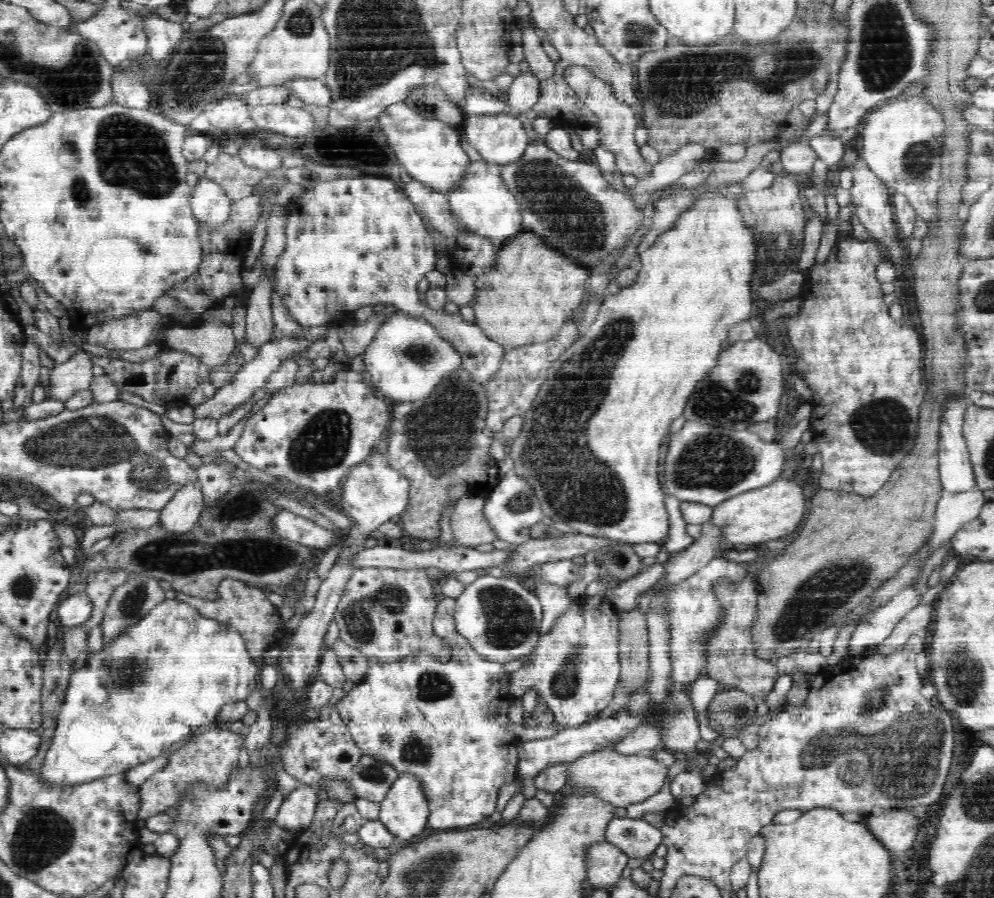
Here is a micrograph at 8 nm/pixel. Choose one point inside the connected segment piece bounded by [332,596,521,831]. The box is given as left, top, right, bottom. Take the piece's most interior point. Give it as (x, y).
(446, 723)

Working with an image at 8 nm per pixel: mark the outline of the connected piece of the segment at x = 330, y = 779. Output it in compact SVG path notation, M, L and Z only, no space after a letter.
M322 775L315 783L309 785L315 792L316 803L336 805L336 812L343 806L355 804L359 800L358 793L348 777Z

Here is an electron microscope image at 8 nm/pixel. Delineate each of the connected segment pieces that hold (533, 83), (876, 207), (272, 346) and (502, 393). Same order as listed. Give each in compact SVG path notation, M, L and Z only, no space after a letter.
M530 67L528 70L520 71L506 91L508 96L506 110L516 116L519 112L528 110L539 97L541 81L540 76Z
M860 154L856 160L852 161L851 171L852 186L850 186L849 192L851 193L851 203L854 204L858 220L869 232L870 238L880 241L880 244L884 246L887 262L904 266L904 261L902 261L904 260L904 250L897 242L892 224L893 206L890 201L891 188L882 182L882 179L870 169L870 165Z
M330 325L316 326L313 328L313 332L309 332L309 336L296 341L296 339L282 339L280 342L270 342L262 345L260 355L252 360L252 363L246 364L236 376L234 376L234 382L232 384L224 386L223 388L216 389L213 396L210 396L208 400L204 400L202 403L198 403L196 406L192 407L191 417L192 420L204 420L204 418L209 418L210 420L218 420L222 418L228 412L232 412L233 409L239 408L242 404L252 398L255 390L263 387L266 384L268 375L270 375L284 360L292 360L290 354L302 350L306 344L312 344L312 340L318 340L322 332L326 332Z
M578 322L567 323L556 337L545 342L525 344L524 346L507 349L503 357L502 367L494 380L490 380L484 388L486 397L485 428L493 434L503 429L504 423L512 416L523 415L531 409L538 397L542 384L544 384L548 368L576 341Z

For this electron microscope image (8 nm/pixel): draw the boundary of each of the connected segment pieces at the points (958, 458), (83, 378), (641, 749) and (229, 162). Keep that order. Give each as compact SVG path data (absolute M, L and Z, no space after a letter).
M952 401L944 414L943 427L940 428L939 479L943 490L956 495L977 487L969 450L962 431L962 419L969 401Z
M81 351L50 370L45 400L63 404L75 392L89 389L93 377L93 367L88 354Z
M643 726L625 735L622 740L610 745L612 752L624 756L646 754L662 748L659 734L655 728Z
M222 153L213 164L207 164L202 177L218 184L230 200L238 201L250 196L264 176L274 175L280 183L284 170L281 167L274 172L260 172L244 166L238 155Z

